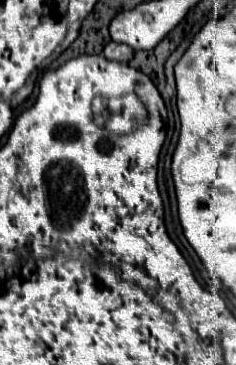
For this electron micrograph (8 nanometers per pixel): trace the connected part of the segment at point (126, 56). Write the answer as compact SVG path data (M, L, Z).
M111 41L105 45L105 57L107 59L113 59L113 61L119 61L119 63L129 63L133 59L133 49L125 43L117 43L117 41Z

